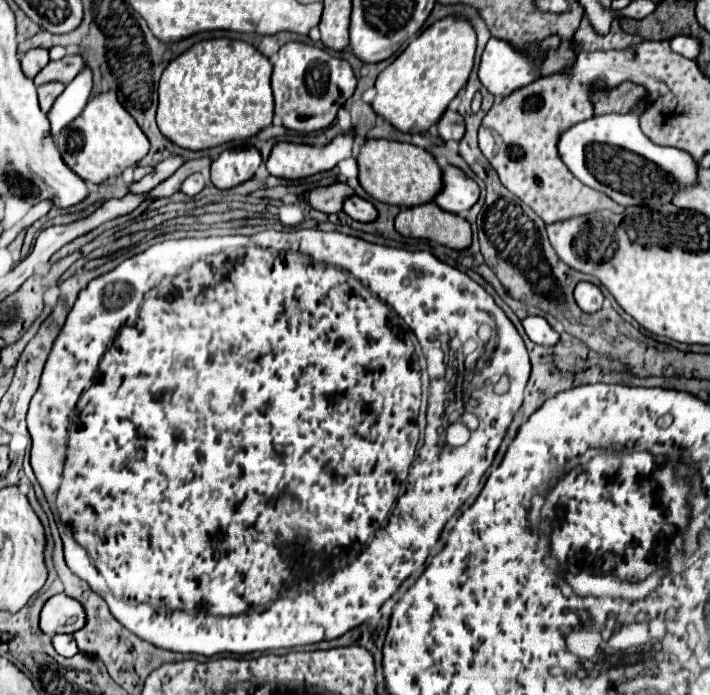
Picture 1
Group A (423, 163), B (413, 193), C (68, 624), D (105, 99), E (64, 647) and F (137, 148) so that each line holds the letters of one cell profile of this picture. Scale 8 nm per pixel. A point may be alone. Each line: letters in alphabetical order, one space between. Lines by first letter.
A B
C
D F
E

